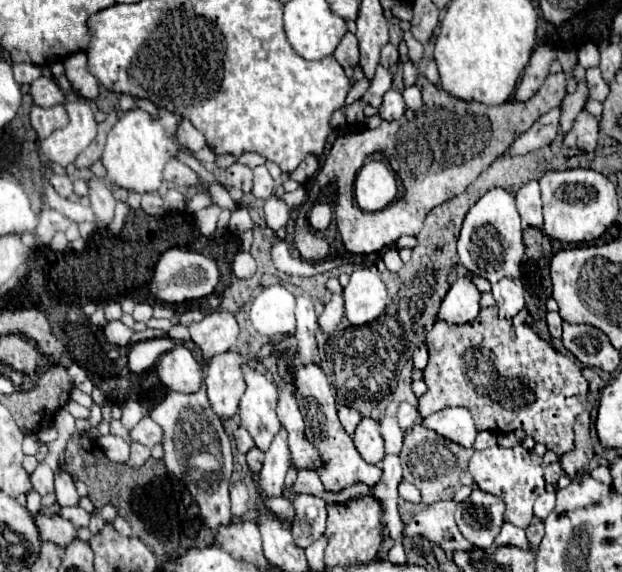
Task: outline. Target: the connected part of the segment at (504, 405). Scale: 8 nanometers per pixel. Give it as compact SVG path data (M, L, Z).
M490 306L480 310L476 320L468 324L448 324L444 320L436 320L426 334L426 348L430 354L424 368L424 382L428 390L418 402L422 418L450 406L464 406L472 412L478 430L488 430L492 434L524 430L526 436L544 444L558 456L574 448L572 424L584 410L580 366L572 358L556 352L528 324L514 326L510 320L500 320L496 306Z

